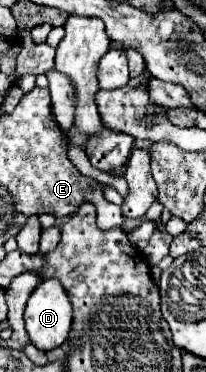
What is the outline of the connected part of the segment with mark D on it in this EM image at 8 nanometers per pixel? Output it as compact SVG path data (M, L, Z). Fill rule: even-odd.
M50 278L50 280L44 280L42 284L38 284L38 288L28 298L24 320L26 320L26 332L30 336L30 342L42 352L50 352L68 340L68 332L70 332L70 324L72 324L72 304L70 304L62 284L56 278Z

